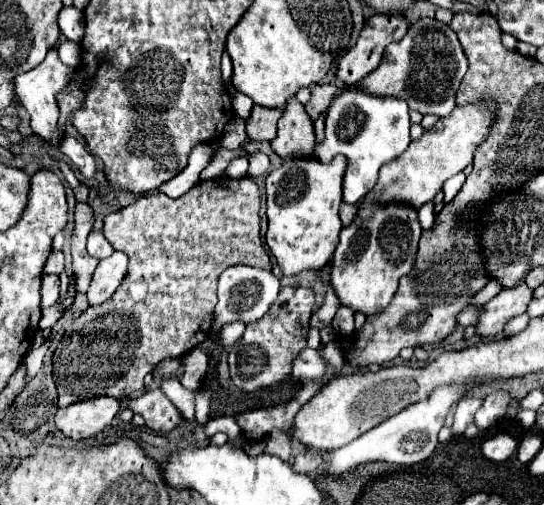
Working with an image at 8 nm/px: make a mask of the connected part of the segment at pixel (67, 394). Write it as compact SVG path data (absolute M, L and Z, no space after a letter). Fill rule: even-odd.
M216 177L200 181L178 199L164 193L150 193L138 197L132 205L106 215L102 233L116 251L130 255L130 265L114 295L102 305L88 307L80 319L66 329L58 343L52 357L58 407L68 407L70 403L102 395L124 399L142 389L144 377L152 373L162 359L182 357L200 345L210 331L220 273L238 263L270 269L270 257L260 239L258 209L260 193L258 185L250 177Z

